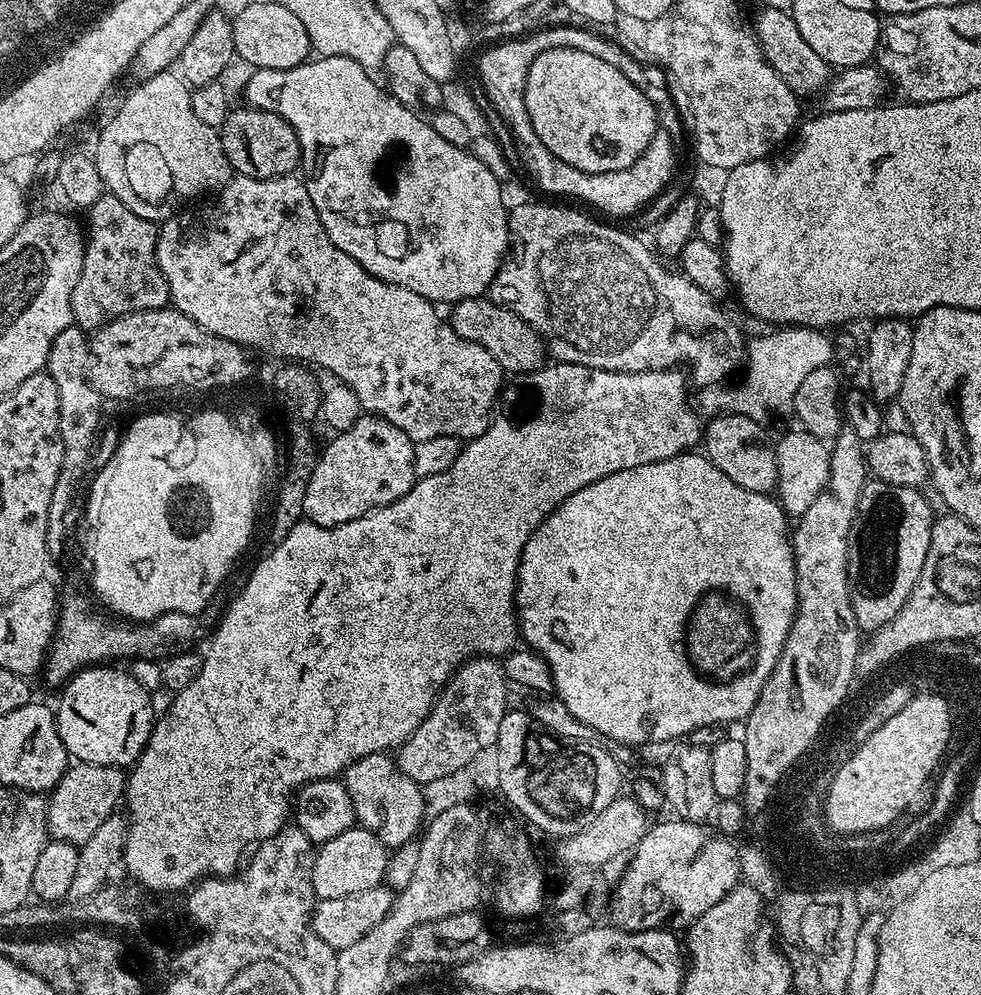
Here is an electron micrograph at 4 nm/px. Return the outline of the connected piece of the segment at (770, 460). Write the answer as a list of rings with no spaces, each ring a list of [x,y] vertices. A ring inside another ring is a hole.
[[[722,413],[711,417],[702,434],[702,448],[712,465],[743,489],[764,495],[771,493],[777,482],[776,451],[766,440],[765,427],[744,415]]]

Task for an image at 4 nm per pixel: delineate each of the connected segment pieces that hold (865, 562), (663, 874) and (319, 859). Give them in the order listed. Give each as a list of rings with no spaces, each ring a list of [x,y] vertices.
[[[877,479],[864,485],[848,546],[848,566],[855,570],[851,585],[852,609],[861,633],[873,634],[889,624],[915,590],[930,550],[934,519],[932,508],[922,493],[914,488],[890,486]]]
[[[671,818],[672,820],[664,820],[661,824],[653,823],[649,827],[648,832],[642,838],[642,842],[638,842],[638,846],[632,849],[628,865],[624,868],[624,873],[620,876],[620,881],[615,881],[615,891],[610,896],[610,916],[612,912],[611,923],[615,927],[626,930],[627,932],[641,932],[642,930],[654,930],[661,927],[665,930],[684,930],[692,921],[697,920],[702,914],[706,914],[706,910],[710,910],[710,906],[718,906],[718,902],[722,902],[722,898],[726,898],[726,894],[730,894],[730,890],[734,890],[741,883],[742,871],[740,872],[740,860],[732,853],[729,837],[721,836],[719,832],[708,826],[698,826],[697,821],[681,820],[679,818]]]
[[[359,826],[338,834],[338,838],[330,838],[330,842],[319,845],[312,861],[312,885],[317,900],[343,898],[345,894],[383,885],[389,855],[389,849],[375,834]]]

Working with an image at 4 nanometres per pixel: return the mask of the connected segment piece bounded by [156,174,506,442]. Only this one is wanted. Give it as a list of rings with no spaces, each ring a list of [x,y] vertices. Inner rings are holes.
[[[233,175],[226,187],[219,189],[211,197],[209,204],[201,208],[188,206],[169,216],[159,225],[156,234],[156,261],[168,283],[168,299],[171,307],[186,314],[198,326],[202,326],[210,334],[218,338],[226,338],[230,342],[240,344],[245,350],[257,348],[268,356],[281,356],[284,362],[303,362],[308,366],[317,364],[325,368],[339,383],[354,390],[363,411],[373,416],[381,416],[386,422],[398,426],[413,442],[439,436],[455,436],[461,442],[473,440],[488,429],[490,417],[502,396],[506,384],[506,373],[503,366],[478,342],[466,342],[458,334],[454,334],[451,323],[439,316],[437,305],[431,300],[422,298],[422,294],[414,294],[414,290],[406,290],[406,286],[387,284],[370,274],[346,250],[338,250],[334,242],[330,242],[330,234],[326,234],[326,226],[322,226],[322,218],[318,218],[318,210],[314,210],[314,202],[310,202],[310,194],[306,190],[303,179],[299,175],[275,176],[274,178],[250,178]]]

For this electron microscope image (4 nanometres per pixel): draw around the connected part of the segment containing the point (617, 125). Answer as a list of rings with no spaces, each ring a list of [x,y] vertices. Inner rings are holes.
[[[551,48],[538,54],[528,68],[524,97],[534,134],[542,138],[542,146],[546,146],[550,154],[562,158],[562,162],[582,171],[625,169],[638,160],[658,129],[655,106],[650,98],[646,98],[622,70],[610,66],[606,58],[594,58],[594,54],[582,54],[582,50]]]

